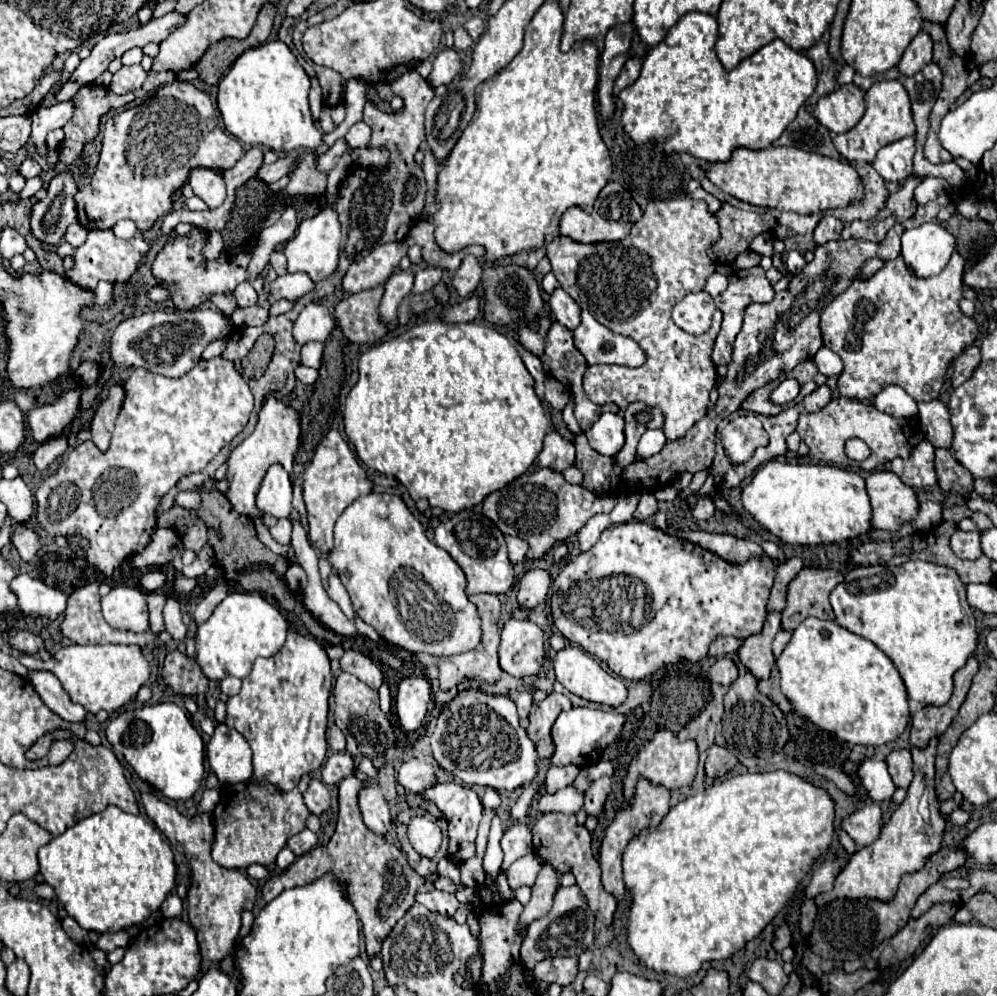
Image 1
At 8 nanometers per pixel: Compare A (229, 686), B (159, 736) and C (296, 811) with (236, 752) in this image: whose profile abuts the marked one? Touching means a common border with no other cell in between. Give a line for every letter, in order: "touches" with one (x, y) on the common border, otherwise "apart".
A: apart
B: touches (204, 751)
C: touches (235, 784)

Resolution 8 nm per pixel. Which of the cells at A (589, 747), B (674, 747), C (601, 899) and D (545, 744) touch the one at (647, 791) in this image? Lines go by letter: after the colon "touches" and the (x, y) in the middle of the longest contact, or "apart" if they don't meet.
A: apart
B: touches (651, 783)
C: touches (603, 884)
D: apart

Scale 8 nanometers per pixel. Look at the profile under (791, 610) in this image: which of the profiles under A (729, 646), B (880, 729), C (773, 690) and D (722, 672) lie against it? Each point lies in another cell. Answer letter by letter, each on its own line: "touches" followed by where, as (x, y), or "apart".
A: apart
B: touches (815, 617)
C: apart
D: apart

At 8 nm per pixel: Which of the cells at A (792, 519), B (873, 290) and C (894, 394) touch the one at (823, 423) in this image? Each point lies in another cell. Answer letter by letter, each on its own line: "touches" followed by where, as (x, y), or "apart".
A: touches (844, 468)
B: touches (855, 397)
C: touches (891, 414)

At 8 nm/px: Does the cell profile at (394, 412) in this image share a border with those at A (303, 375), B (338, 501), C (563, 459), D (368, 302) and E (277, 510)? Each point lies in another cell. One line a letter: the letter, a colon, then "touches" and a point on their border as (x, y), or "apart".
A: apart
B: touches (356, 456)
C: touches (542, 447)
D: touches (381, 340)
E: apart

